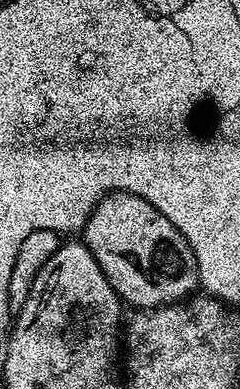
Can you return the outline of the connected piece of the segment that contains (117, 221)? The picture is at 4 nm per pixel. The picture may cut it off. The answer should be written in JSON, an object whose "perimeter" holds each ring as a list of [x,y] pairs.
{"perimeter":[[[123,190],[105,194],[85,224],[84,241],[92,256],[96,256],[96,264],[100,264],[110,286],[127,307],[166,306],[199,289],[196,256],[188,240],[184,240],[164,212],[156,212],[156,208],[140,196]]]}

